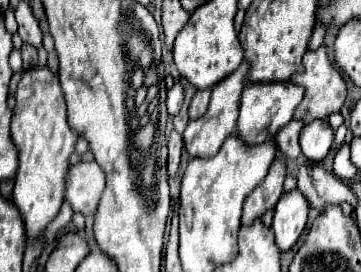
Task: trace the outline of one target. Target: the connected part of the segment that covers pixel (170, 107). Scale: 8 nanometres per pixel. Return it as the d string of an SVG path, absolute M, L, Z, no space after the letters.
M175 84L169 92L167 92L167 112L171 116L175 116L183 106L183 86Z

